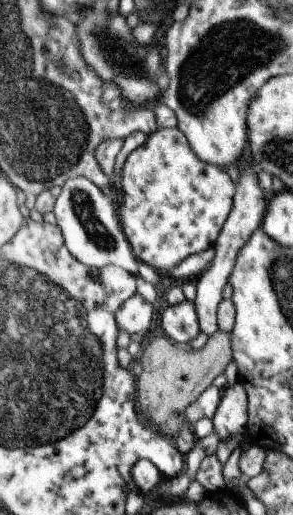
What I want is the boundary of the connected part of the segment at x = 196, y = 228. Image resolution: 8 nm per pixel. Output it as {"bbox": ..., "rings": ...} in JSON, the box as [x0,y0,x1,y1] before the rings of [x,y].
{"bbox":[118,128,237,275],"rings":[[[161,128],[154,134],[149,135],[148,140],[137,149],[134,149],[126,159],[123,171],[121,172],[121,190],[122,190],[122,203],[119,206],[118,213],[121,220],[124,232],[134,249],[135,255],[138,260],[150,265],[160,275],[165,274],[170,268],[178,266],[182,260],[190,258],[192,254],[200,254],[208,248],[214,248],[216,241],[219,240],[220,233],[223,232],[224,225],[227,224],[227,218],[231,214],[231,210],[235,204],[235,194],[237,191],[237,184],[230,178],[230,174],[226,169],[213,165],[209,162],[204,162],[191,147],[191,143],[187,139],[187,134],[183,130],[176,128]]]}

